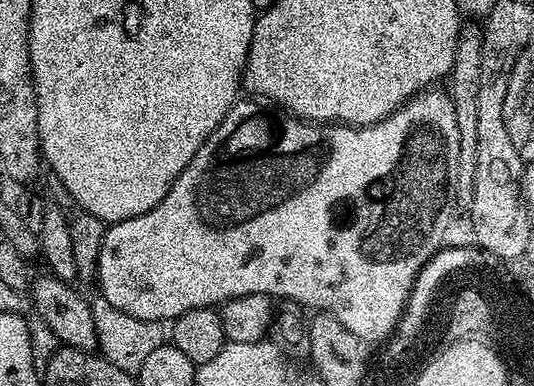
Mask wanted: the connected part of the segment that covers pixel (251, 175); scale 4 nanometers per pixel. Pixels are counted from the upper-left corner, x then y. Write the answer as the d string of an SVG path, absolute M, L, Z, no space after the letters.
M439 90L418 92L416 96L405 101L392 116L387 116L376 124L362 126L304 122L298 116L282 110L263 112L264 105L258 99L236 99L235 105L227 111L217 130L209 134L197 154L193 154L189 166L185 166L185 170L171 183L169 194L165 194L165 198L161 198L161 202L157 202L153 210L137 214L137 218L112 224L104 231L97 269L97 285L99 284L100 290L103 291L100 292L102 299L125 314L133 314L133 318L174 322L178 316L191 308L215 308L245 294L265 294L272 298L280 296L285 300L283 302L290 302L304 309L330 312L337 318L337 322L341 322L341 326L345 326L345 330L357 334L361 342L386 341L395 331L404 312L415 277L423 265L444 247L443 231L451 220L453 181L459 161L457 114L453 110L450 95L446 91L435 91Z

